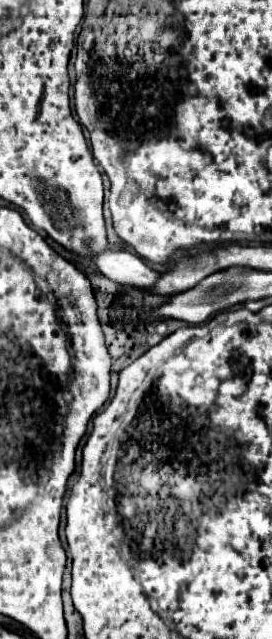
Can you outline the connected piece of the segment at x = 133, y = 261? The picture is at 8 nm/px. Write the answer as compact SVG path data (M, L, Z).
M107 250L99 254L91 254L89 260L97 266L97 270L103 276L121 284L149 288L159 278L159 272L151 270L137 254L125 250Z

